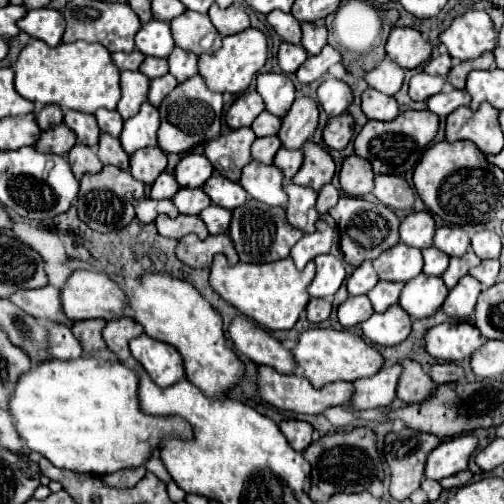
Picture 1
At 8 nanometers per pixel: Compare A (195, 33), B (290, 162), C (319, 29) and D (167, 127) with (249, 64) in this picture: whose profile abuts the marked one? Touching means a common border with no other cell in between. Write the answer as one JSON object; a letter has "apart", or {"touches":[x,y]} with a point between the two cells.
{"A":{"touches":[215,51]},"B":"apart","C":"apart","D":{"touches":[206,85]}}

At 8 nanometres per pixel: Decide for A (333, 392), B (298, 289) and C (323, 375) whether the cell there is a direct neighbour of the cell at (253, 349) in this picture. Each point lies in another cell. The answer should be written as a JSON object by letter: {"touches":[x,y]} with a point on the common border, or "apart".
{"A":{"touches":[276,369]},"B":{"touches":[255,322]},"C":{"touches":[294,359]}}

